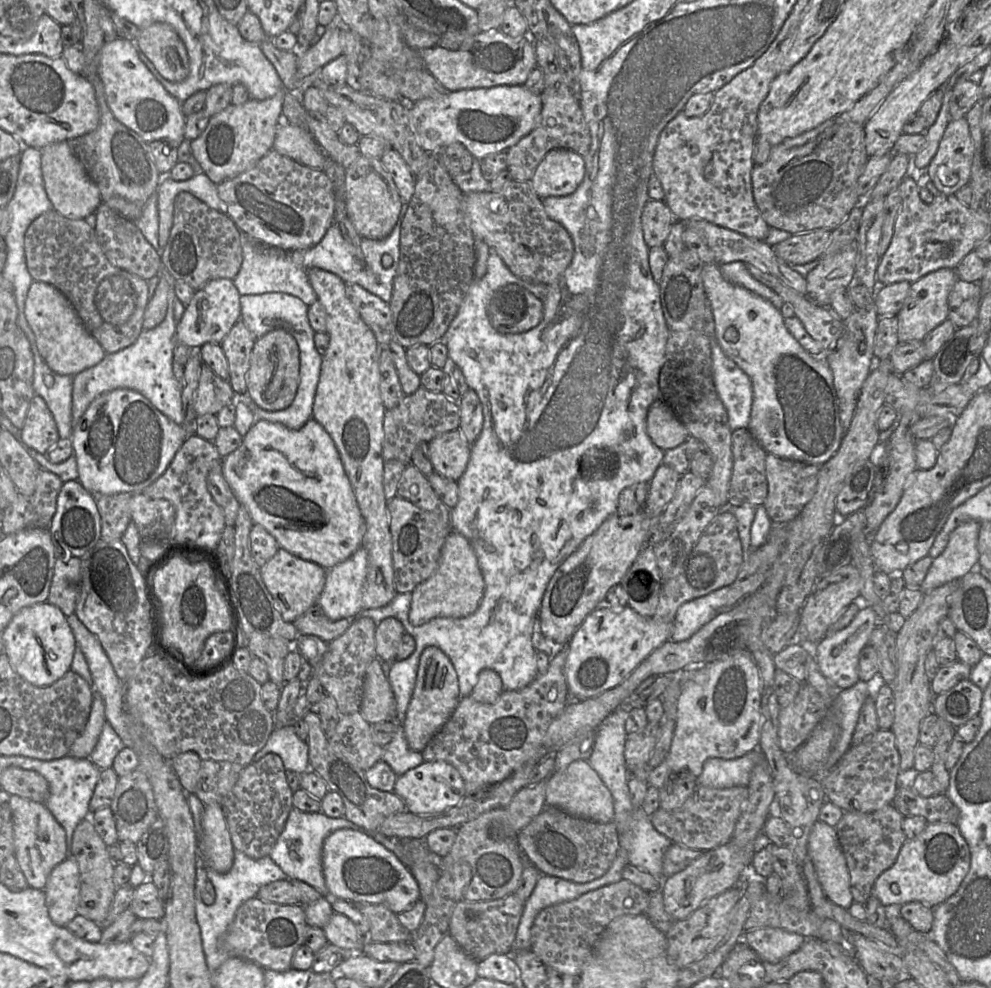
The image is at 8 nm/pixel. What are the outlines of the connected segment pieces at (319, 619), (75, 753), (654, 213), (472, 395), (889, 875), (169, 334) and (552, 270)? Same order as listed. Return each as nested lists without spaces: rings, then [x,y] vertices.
[[[315,604],[303,615],[297,618],[293,624],[299,634],[314,635],[325,642],[331,642],[342,635],[351,625],[352,619],[330,620],[322,608]]]
[[[91,685],[91,689],[93,699],[87,724],[69,751],[69,755],[76,758],[90,758],[106,722],[103,699],[96,691],[95,685]]]
[[[648,200],[641,214],[643,237],[647,246],[663,246],[675,220],[664,200]]]
[[[474,389],[461,396],[458,401],[460,424],[459,429],[469,444],[473,445],[478,439],[484,423],[481,399]]]
[[[928,823],[918,836],[906,840],[894,864],[876,879],[871,895],[889,909],[912,901],[935,908],[956,893],[970,863],[970,849],[957,824]]]
[[[171,285],[168,292],[166,316],[159,325],[149,330],[143,329],[131,345],[114,353],[106,353],[99,363],[73,376],[73,429],[96,397],[117,388],[127,388],[139,392],[173,422],[179,425],[183,423],[182,386],[174,377],[172,369],[177,325],[174,318],[176,298],[174,285]]]
[[[513,180],[500,190],[464,194],[463,203],[475,239],[484,241],[517,277],[550,285],[570,265],[573,240],[560,223],[547,215],[529,181]]]

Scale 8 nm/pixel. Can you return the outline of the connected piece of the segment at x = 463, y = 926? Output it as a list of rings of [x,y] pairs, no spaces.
[[[516,893],[504,898],[471,902],[461,900],[449,919],[449,935],[472,958],[481,961],[491,954],[511,954],[525,901]]]

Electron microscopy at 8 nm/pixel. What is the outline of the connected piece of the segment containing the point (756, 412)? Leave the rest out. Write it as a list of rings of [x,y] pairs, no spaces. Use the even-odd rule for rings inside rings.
[[[709,263],[705,264],[702,269],[702,281],[705,294],[713,313],[715,323],[715,336],[726,356],[733,360],[740,369],[749,377],[753,390],[753,403],[750,415],[749,431],[757,442],[762,446],[766,453],[773,454],[783,459],[789,459],[808,464],[821,466],[829,461],[837,452],[843,439],[845,431],[842,428],[839,415],[839,397],[834,387],[833,373],[828,366],[824,356],[815,356],[807,352],[797,340],[790,334],[784,325],[784,318],[782,317],[778,308],[771,302],[755,294],[754,292],[727,281],[721,274],[719,264]]]

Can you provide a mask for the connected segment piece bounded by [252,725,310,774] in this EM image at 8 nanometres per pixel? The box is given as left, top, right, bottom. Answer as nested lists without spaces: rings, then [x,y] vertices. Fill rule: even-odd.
[[[292,725],[274,728],[267,743],[254,755],[252,762],[257,762],[268,753],[277,754],[286,771],[305,774],[310,770],[308,744],[297,736]]]

